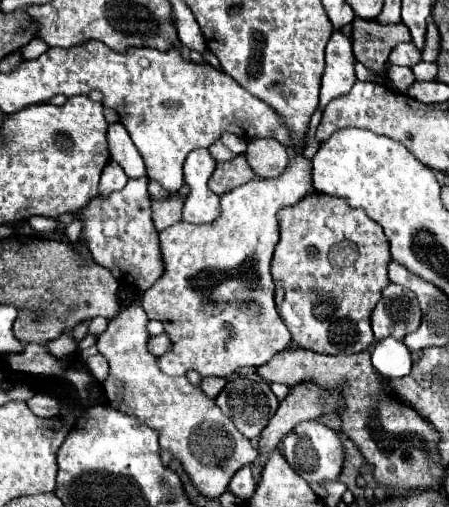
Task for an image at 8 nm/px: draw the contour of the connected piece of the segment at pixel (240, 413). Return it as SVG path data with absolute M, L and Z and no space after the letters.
M234 379L226 383L226 389L222 389L220 393L220 403L216 401L216 405L220 405L222 413L228 417L232 417L236 429L250 441L256 441L262 433L262 429L266 427L266 423L270 421L270 417L274 415L278 408L278 399L276 395L270 391L270 385L264 381L248 381L248 379Z

